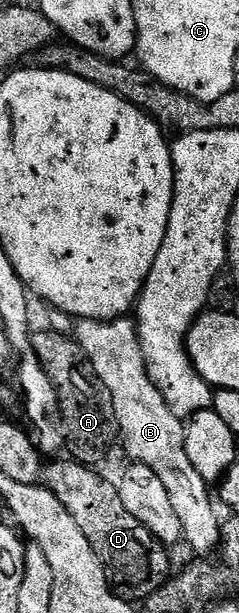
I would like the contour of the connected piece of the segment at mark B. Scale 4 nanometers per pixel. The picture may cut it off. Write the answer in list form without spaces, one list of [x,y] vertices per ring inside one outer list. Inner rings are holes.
[[[117,319],[77,320],[75,325],[76,344],[114,399],[114,415],[120,428],[119,440],[122,445],[124,441],[125,451],[132,456],[131,460],[135,464],[150,467],[150,471],[154,471],[154,475],[158,475],[160,482],[166,486],[166,495],[170,495],[170,503],[178,514],[178,523],[182,523],[183,540],[186,545],[188,541],[189,547],[196,552],[195,556],[204,559],[215,554],[220,548],[222,517],[216,514],[216,509],[212,506],[212,497],[208,494],[209,482],[198,475],[194,463],[190,463],[190,455],[186,455],[185,422],[174,415],[170,407],[166,407],[162,391],[154,387],[146,371],[135,324],[128,319]]]

